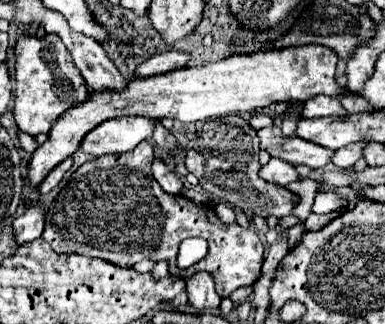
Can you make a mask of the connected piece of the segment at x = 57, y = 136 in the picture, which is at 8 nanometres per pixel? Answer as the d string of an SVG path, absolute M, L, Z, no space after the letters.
M291 46L281 50L259 50L253 54L237 54L225 60L181 68L167 74L159 74L153 78L131 78L123 92L93 92L91 98L79 106L73 106L53 128L49 130L49 138L41 144L29 160L27 180L29 186L37 188L45 174L53 170L53 166L61 164L65 158L79 150L79 142L83 136L93 130L97 124L119 118L119 116L147 116L147 118L175 118L181 122L197 122L209 116L229 114L229 112L247 112L255 108L265 108L275 102L307 102L317 94L337 98L339 86L335 82L337 54L327 46Z

